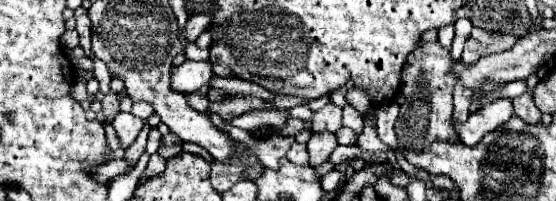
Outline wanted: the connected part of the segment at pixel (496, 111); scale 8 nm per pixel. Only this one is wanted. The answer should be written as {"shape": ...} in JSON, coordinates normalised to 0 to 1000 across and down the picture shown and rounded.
{"shape":[[[899,488],[899,498],[888,498],[888,507],[874,517],[863,547],[849,557],[842,607],[835,607],[835,617],[820,617],[817,607],[817,637],[820,637],[824,677],[827,677],[827,706],[835,706],[842,726],[853,726],[878,657],[888,657],[899,627],[906,627],[921,577],[924,577],[921,498]]]}

